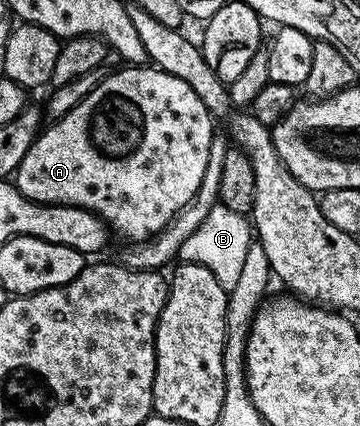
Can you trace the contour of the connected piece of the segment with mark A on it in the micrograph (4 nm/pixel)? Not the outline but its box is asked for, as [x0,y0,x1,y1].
[16,65,216,245]

